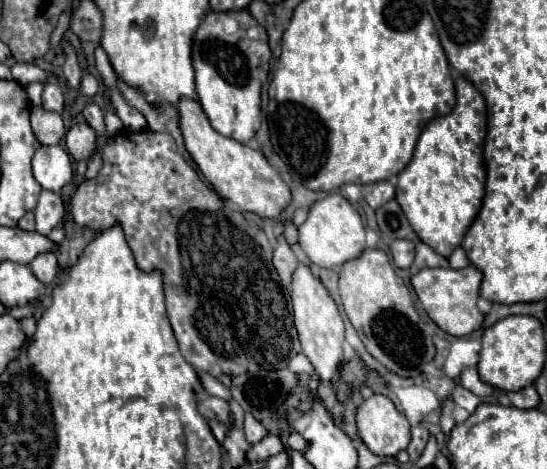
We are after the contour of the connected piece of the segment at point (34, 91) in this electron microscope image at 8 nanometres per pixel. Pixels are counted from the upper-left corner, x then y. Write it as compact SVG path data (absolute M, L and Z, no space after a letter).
M40 82L31 83L26 86L28 99L33 106L41 105L41 96L43 92L43 84Z

